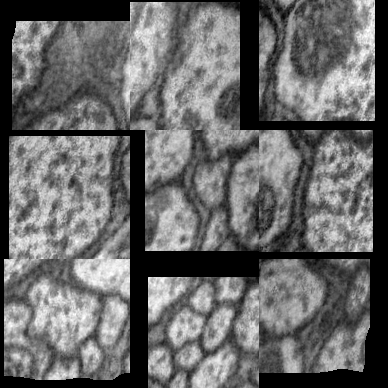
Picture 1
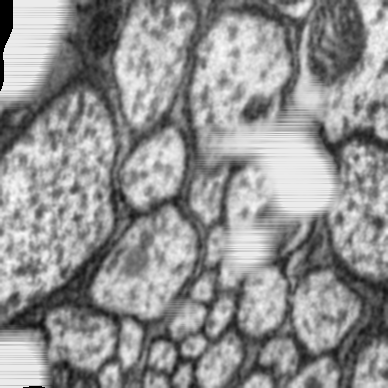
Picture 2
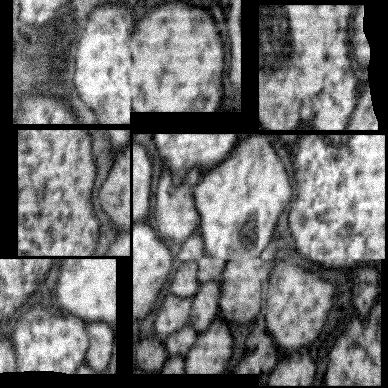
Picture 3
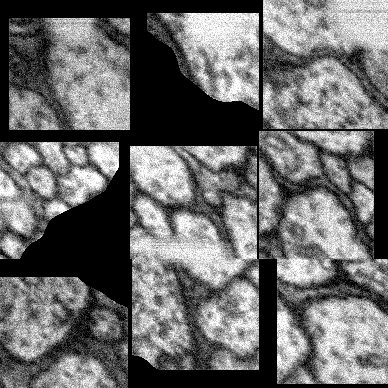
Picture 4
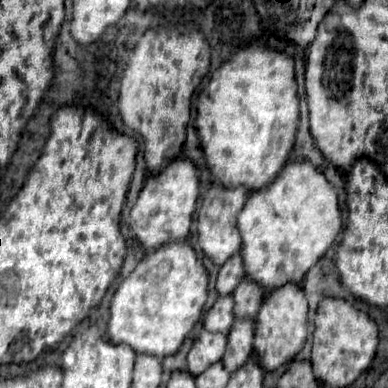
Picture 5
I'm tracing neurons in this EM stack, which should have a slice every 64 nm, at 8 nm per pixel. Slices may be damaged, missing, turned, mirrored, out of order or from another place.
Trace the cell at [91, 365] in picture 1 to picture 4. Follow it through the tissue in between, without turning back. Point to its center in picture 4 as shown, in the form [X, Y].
[19, 214]

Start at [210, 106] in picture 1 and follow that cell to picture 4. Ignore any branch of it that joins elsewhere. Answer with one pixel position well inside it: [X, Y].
[107, 92]

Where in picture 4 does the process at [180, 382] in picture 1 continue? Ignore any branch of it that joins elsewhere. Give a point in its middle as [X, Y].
[51, 146]

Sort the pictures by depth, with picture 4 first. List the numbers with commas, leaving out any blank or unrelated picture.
4, 5, 3, 2, 1

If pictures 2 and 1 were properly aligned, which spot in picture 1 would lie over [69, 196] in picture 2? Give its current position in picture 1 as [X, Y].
[67, 181]

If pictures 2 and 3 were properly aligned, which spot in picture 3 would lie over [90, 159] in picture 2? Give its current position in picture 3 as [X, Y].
[71, 184]

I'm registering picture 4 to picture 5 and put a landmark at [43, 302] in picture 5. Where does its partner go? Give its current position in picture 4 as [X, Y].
[155, 330]

